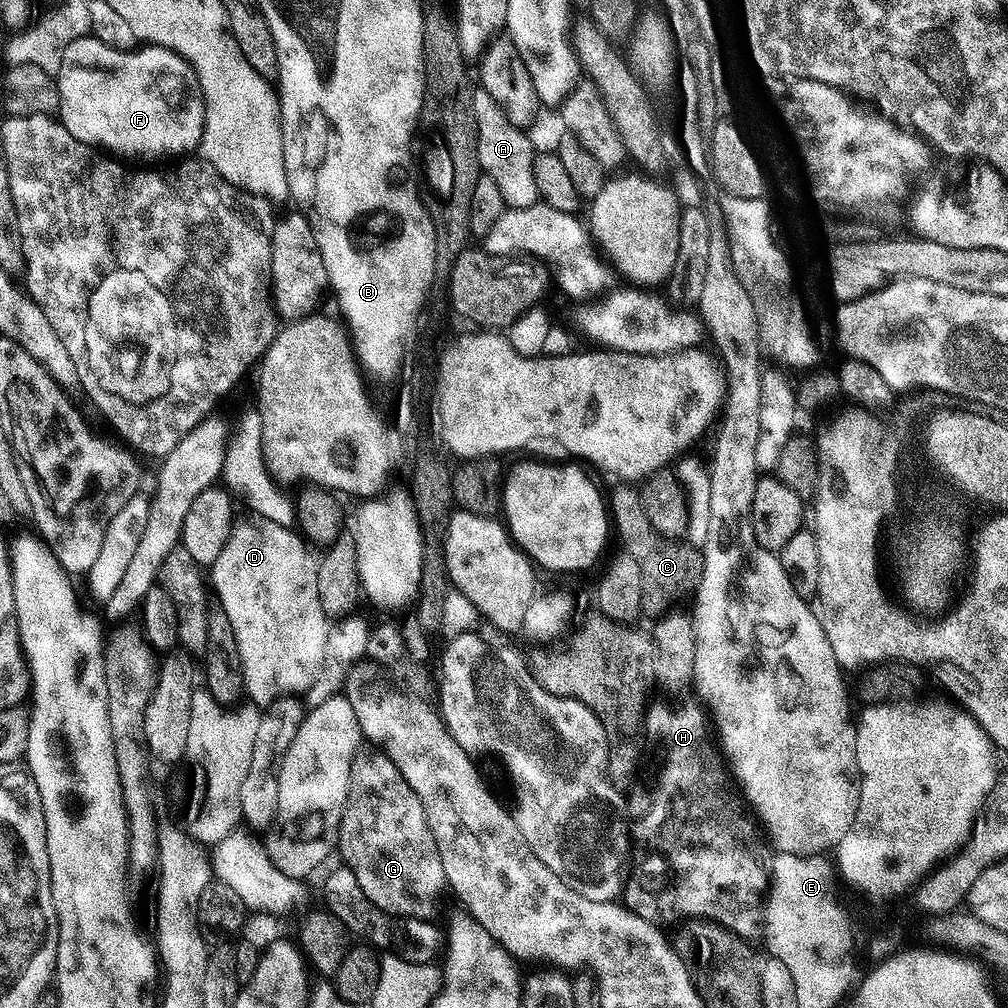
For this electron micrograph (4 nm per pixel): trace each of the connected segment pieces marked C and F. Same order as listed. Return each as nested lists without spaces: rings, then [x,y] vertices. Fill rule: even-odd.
[[[616,482],[612,493],[607,493],[606,504],[610,509],[610,520],[614,525],[614,532],[620,535],[620,540],[626,552],[633,556],[641,567],[643,615],[658,618],[672,605],[678,596],[686,592],[691,593],[702,578],[704,557],[699,547],[684,540],[668,540],[646,518],[646,510],[642,499],[642,492],[635,483]]]
[[[91,34],[66,46],[60,59],[60,71],[55,73],[60,95],[58,119],[67,132],[84,144],[107,150],[113,157],[128,160],[160,160],[163,156],[183,157],[201,147],[204,139],[204,102],[199,95],[187,92],[180,84],[196,84],[196,71],[177,52],[156,44],[124,51],[111,48]]]

